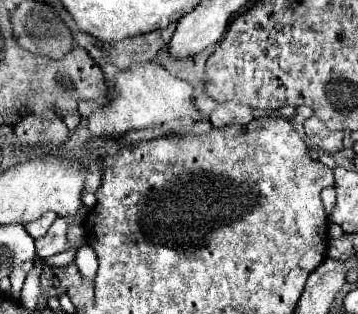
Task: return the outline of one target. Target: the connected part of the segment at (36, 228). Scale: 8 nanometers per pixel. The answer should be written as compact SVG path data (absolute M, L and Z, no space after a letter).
M46 213L46 215L42 215L40 219L26 223L24 227L26 227L26 231L36 239L36 237L42 237L42 235L50 229L50 225L52 225L54 221L56 221L56 215L54 215L54 213Z

